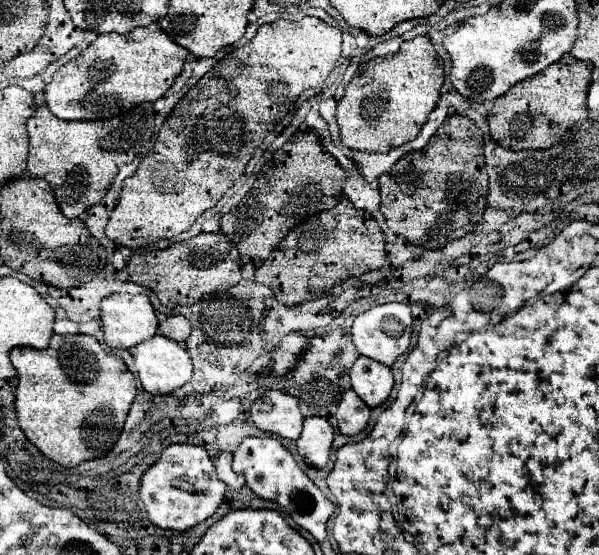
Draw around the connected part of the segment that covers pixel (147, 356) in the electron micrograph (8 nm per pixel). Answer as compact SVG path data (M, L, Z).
M153 335L147 343L139 343L131 353L135 357L139 381L143 389L151 395L169 395L175 389L183 387L193 375L193 365L187 355L187 349L181 343L175 343L163 335Z

